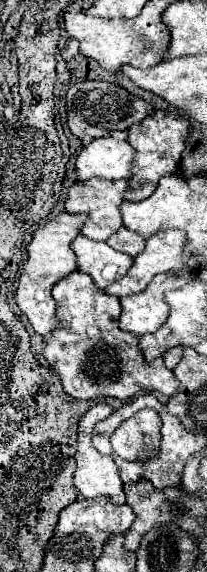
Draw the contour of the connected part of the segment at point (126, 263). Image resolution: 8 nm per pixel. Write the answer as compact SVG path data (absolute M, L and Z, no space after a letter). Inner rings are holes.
M78 236L72 242L72 250L78 258L78 270L92 276L94 284L106 290L112 282L120 280L132 266L134 258L130 254L110 248L106 242L96 242L86 236Z

